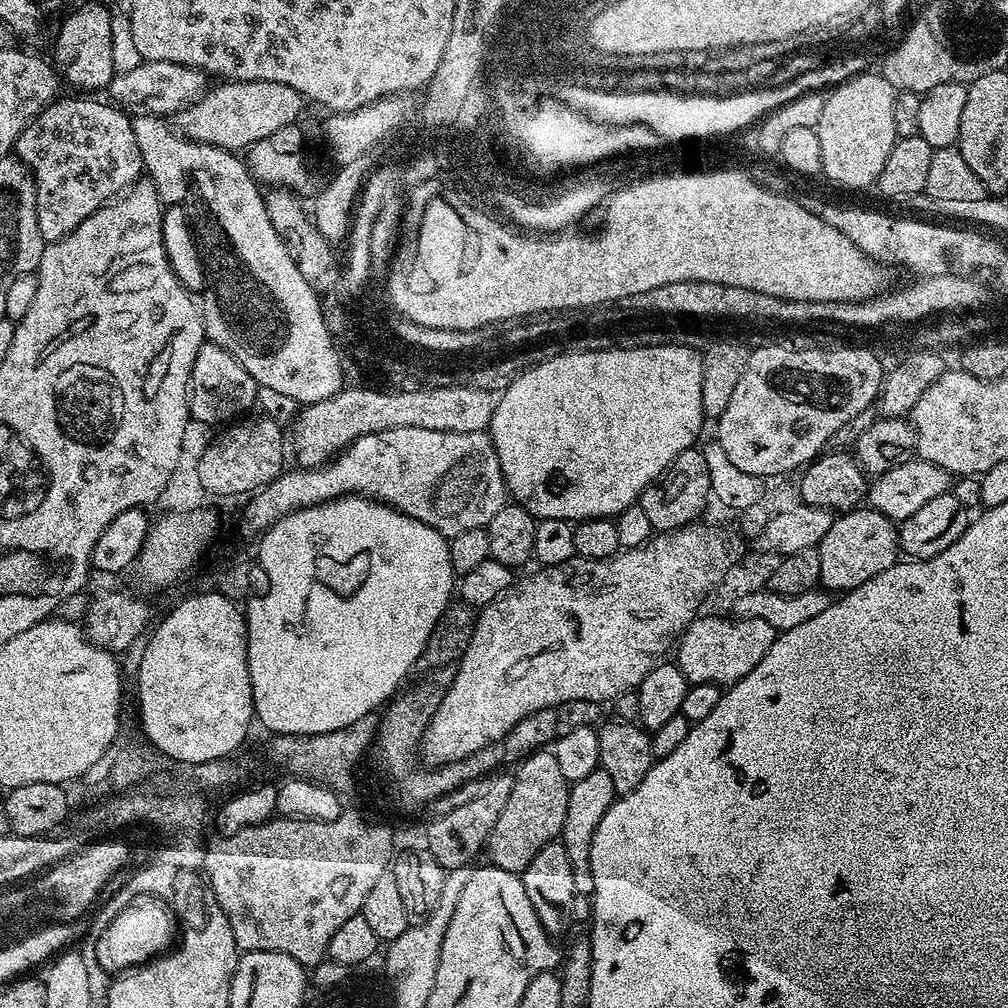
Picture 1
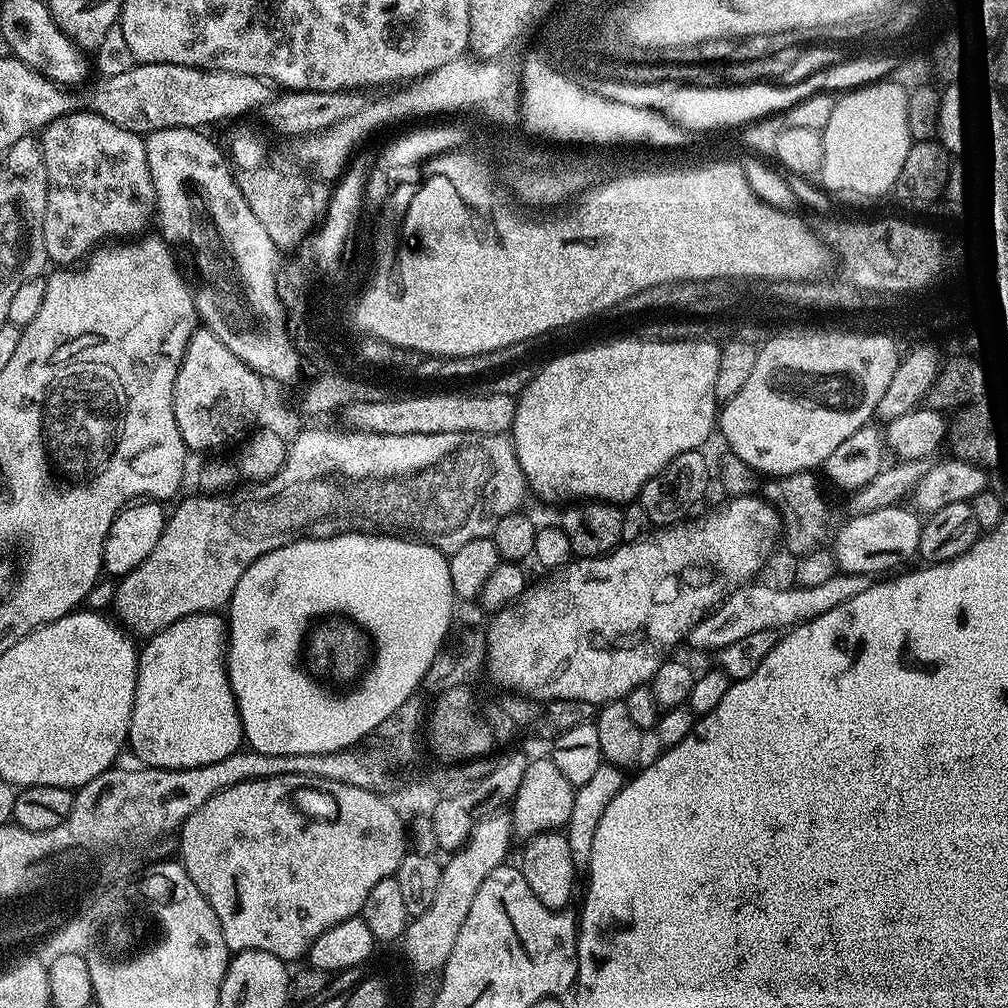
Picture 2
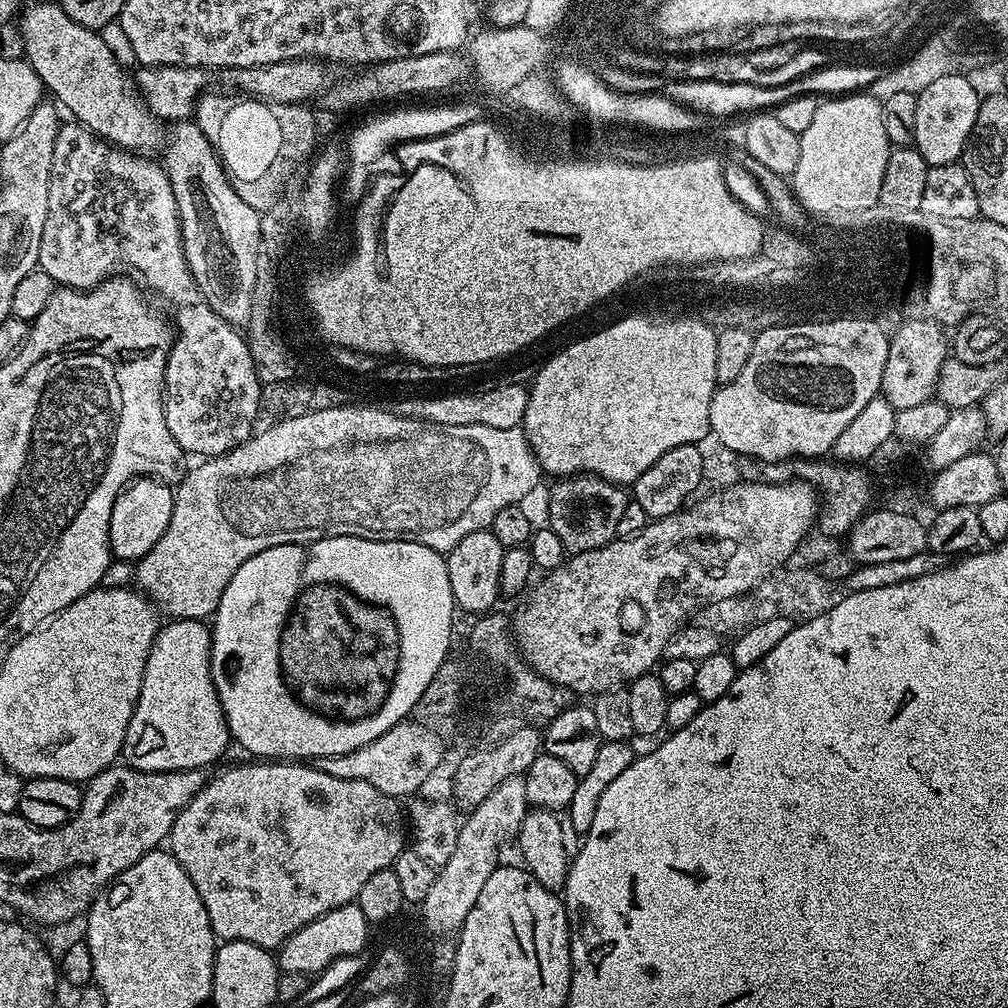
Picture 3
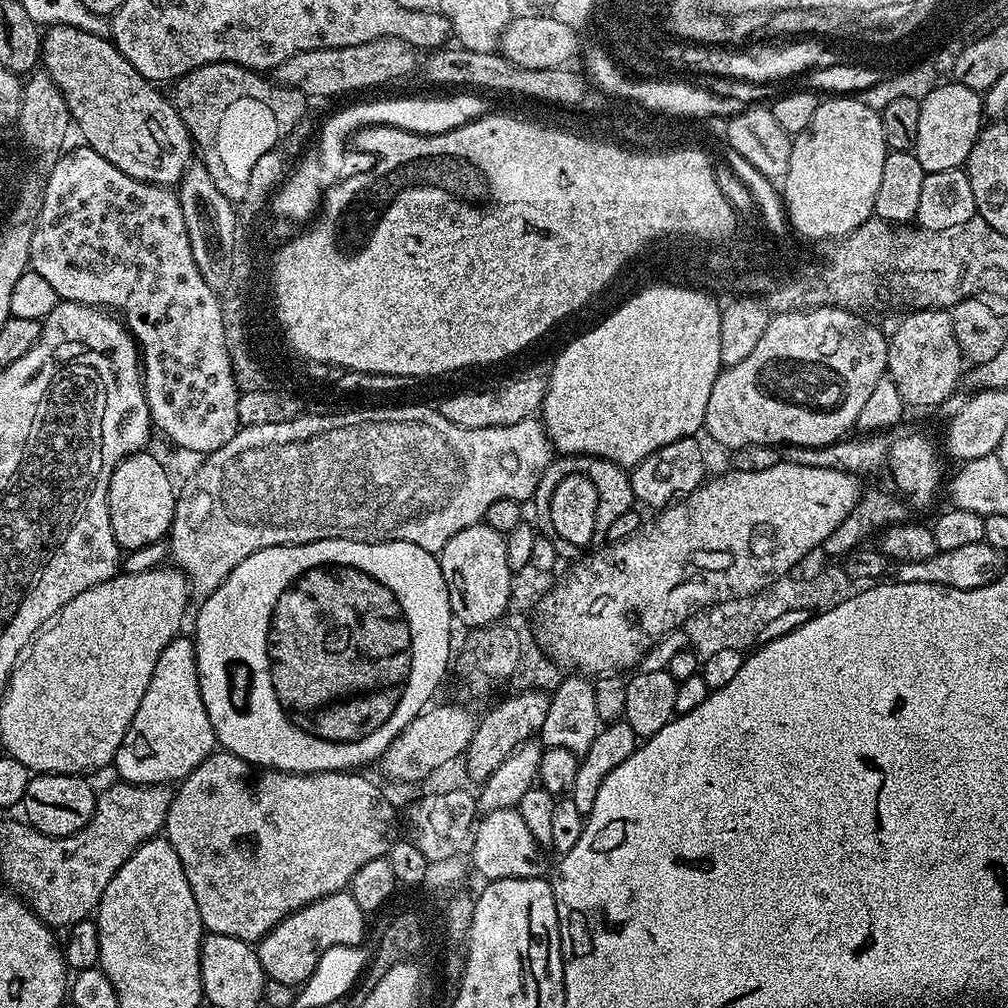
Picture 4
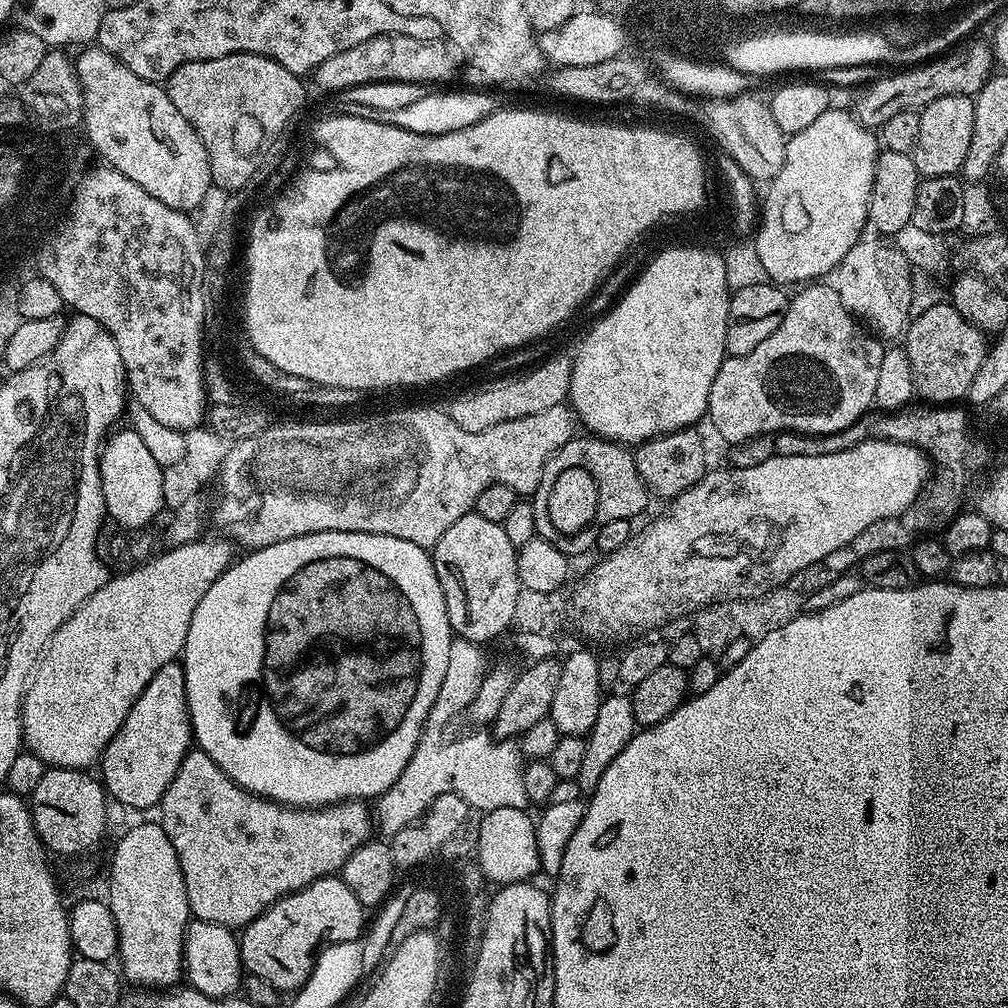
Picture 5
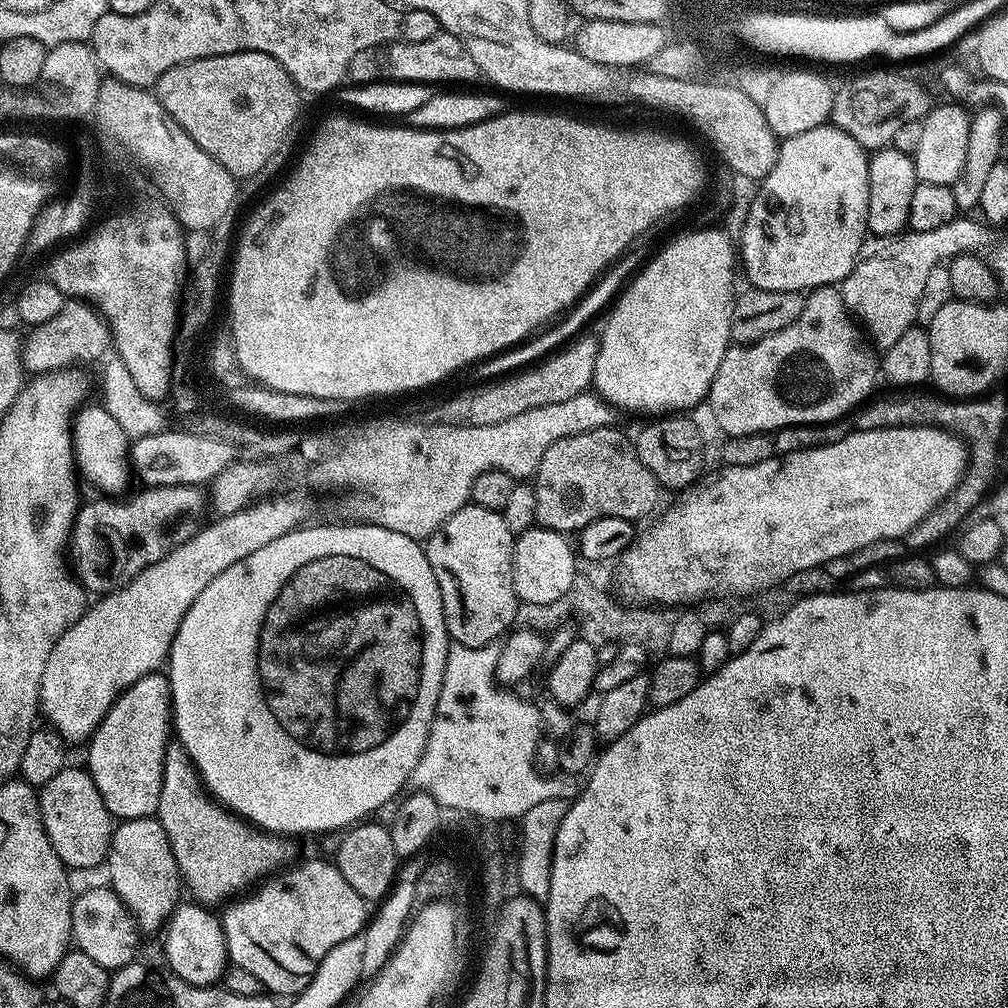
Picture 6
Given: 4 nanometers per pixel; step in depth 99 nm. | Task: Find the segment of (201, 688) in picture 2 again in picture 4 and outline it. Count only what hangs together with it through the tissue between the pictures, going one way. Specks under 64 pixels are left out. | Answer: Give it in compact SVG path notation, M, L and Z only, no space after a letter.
M180 634L160 652L150 686L146 686L146 694L142 694L142 702L126 730L126 738L116 752L114 769L125 784L168 786L190 775L216 747L216 735L200 693L196 645Z

